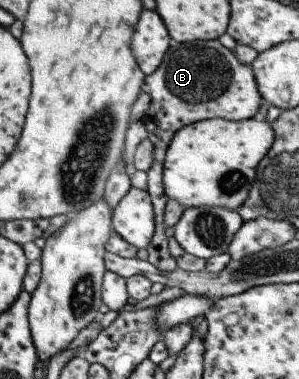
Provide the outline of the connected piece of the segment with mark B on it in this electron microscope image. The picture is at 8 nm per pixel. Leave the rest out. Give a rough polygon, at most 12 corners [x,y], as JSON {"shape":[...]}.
{"shape":[[170,40],[143,78],[154,147],[147,261],[177,269],[163,234],[164,153],[186,125],[253,118],[263,104],[250,65],[218,40]]}

